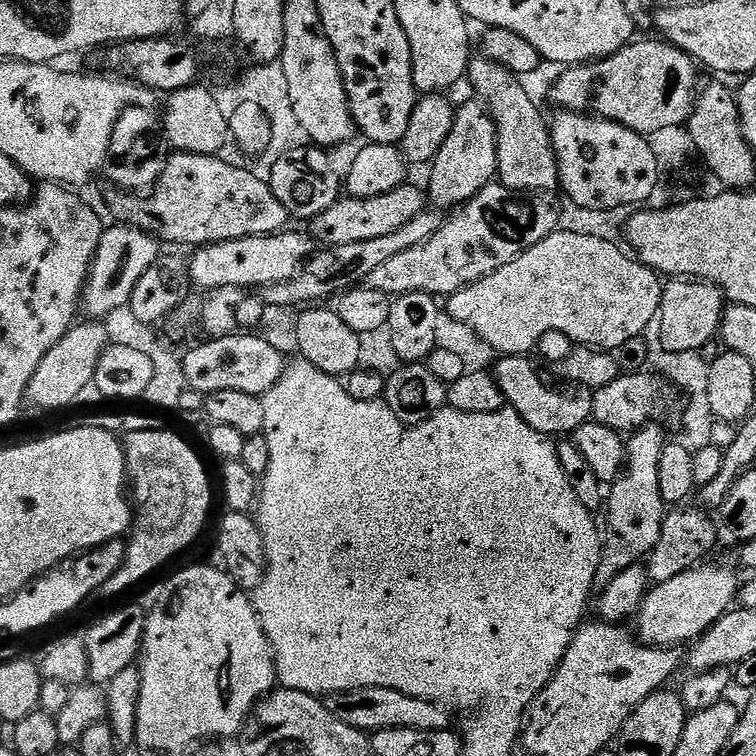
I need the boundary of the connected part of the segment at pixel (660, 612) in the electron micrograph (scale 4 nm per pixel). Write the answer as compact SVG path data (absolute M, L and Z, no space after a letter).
M707 564L647 589L640 610L634 617L635 631L645 645L672 648L680 646L676 644L695 642L737 603L738 580L736 584L735 574L728 568Z

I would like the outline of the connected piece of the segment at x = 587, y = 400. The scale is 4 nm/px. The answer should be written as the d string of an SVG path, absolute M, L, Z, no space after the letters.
M501 355L500 361L494 367L494 375L498 386L504 395L505 405L513 408L517 414L534 430L549 438L574 434L592 420L592 394L593 389L574 384L565 387L565 392L560 388L551 388L542 377L536 373L534 365L528 361L527 355L506 356Z

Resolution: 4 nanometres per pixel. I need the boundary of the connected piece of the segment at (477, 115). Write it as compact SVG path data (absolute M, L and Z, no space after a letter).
M471 98L464 105L456 108L454 126L450 130L450 138L442 142L442 150L438 150L435 160L430 165L432 177L426 183L426 196L432 200L437 209L459 209L468 203L488 184L497 179L496 163L498 162L498 146L496 145L496 123L492 121L492 113L479 99Z

